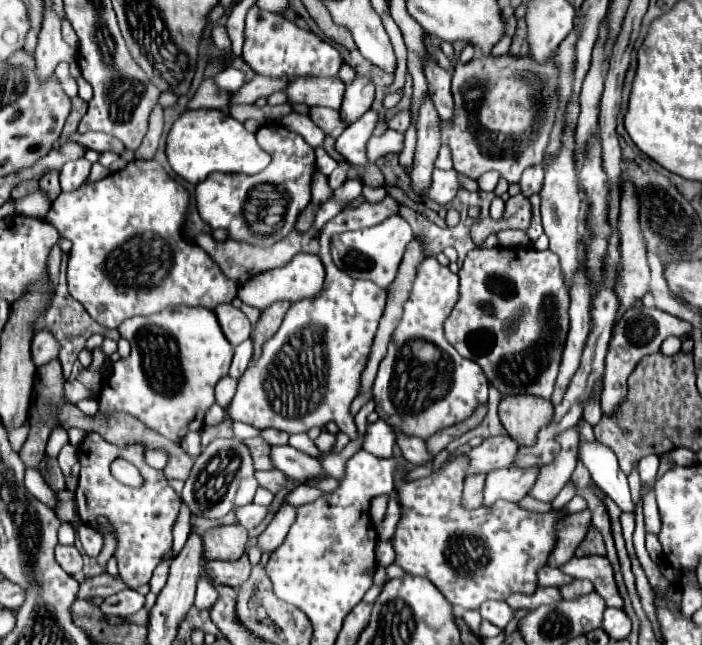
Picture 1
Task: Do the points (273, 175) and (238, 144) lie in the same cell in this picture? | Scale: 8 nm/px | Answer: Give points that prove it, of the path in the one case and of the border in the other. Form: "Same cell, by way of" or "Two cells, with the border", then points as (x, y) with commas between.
Two cells, with the border (196, 185), (206, 180), (210, 174), (216, 172), (254, 175), (265, 170), (270, 165), (271, 156), (257, 143), (255, 133)

